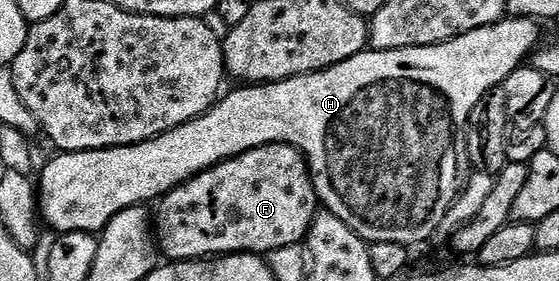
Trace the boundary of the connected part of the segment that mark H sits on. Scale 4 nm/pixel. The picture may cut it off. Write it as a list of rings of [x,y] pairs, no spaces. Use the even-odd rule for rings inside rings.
[[[504,17],[493,25],[485,25],[481,29],[473,29],[473,33],[465,33],[461,37],[453,37],[444,43],[429,45],[428,47],[406,47],[396,51],[377,51],[368,49],[359,55],[349,57],[349,61],[341,61],[324,71],[314,71],[308,75],[298,75],[282,79],[276,83],[260,83],[258,85],[239,85],[236,91],[228,90],[204,115],[181,125],[177,129],[167,131],[155,139],[144,143],[135,143],[132,147],[107,147],[103,151],[72,151],[70,153],[56,154],[56,159],[51,159],[43,167],[43,176],[37,179],[38,214],[42,222],[56,233],[65,231],[90,231],[102,232],[108,221],[117,213],[121,213],[130,207],[150,204],[150,199],[158,200],[167,195],[175,187],[202,171],[208,171],[218,163],[224,163],[227,159],[237,157],[254,147],[269,145],[270,143],[288,143],[293,145],[306,155],[307,164],[311,170],[311,180],[315,186],[315,192],[320,204],[330,215],[335,215],[349,229],[356,231],[368,244],[381,242],[395,242],[404,245],[411,243],[426,244],[431,234],[441,225],[441,219],[448,213],[455,203],[469,175],[469,160],[467,158],[467,122],[473,113],[473,109],[489,92],[496,90],[517,68],[524,66],[525,60],[540,46],[540,24],[534,19],[516,19]]]

